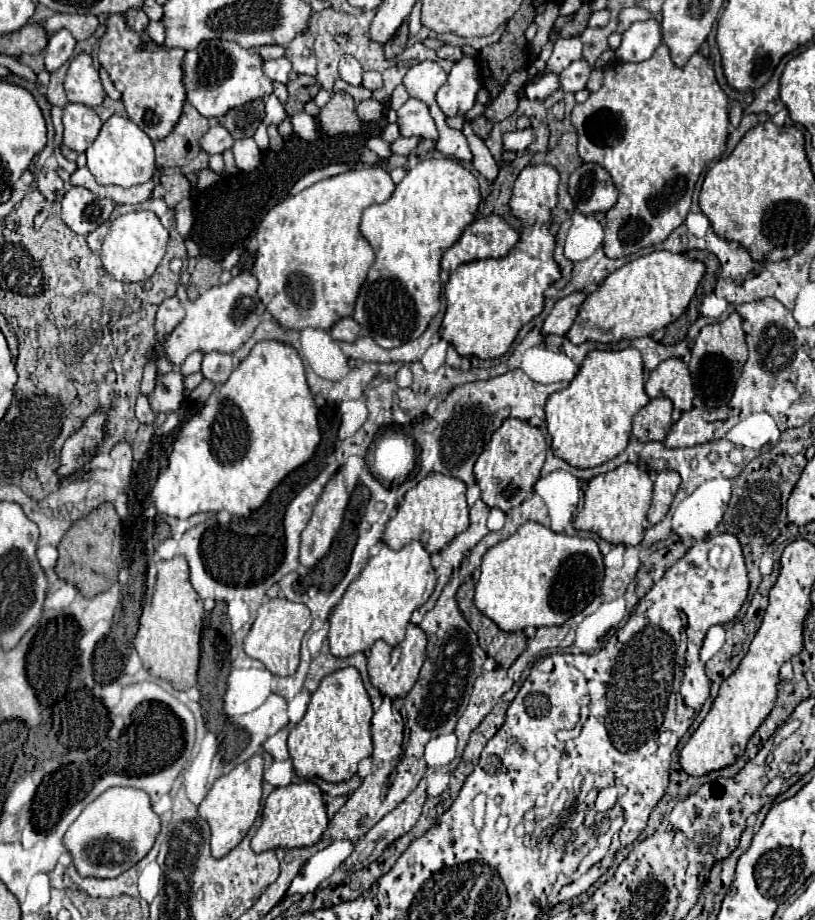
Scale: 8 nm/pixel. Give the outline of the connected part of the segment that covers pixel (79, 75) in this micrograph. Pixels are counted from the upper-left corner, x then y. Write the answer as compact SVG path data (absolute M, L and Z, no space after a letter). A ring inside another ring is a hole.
M80 53L70 61L64 85L70 103L98 107L106 97L100 83L100 75L94 69L92 57L88 53Z

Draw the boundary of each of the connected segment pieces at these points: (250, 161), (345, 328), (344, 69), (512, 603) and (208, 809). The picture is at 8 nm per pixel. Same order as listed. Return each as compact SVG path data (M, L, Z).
M252 139L236 141L232 147L232 153L234 153L238 169L242 169L242 171L252 171L260 161L260 149Z
M344 317L332 325L328 335L336 341L356 341L360 337L360 325L352 317Z
M342 55L340 59L340 79L344 79L350 85L360 85L362 83L362 67L352 55Z
M536 521L520 525L514 535L490 547L482 557L480 571L474 603L502 631L566 623L594 601L604 579L602 553L596 541L554 533Z
M254 755L248 761L236 765L228 775L222 775L220 779L216 779L212 789L200 803L198 807L200 817L204 817L212 829L210 845L212 845L212 855L216 859L232 851L248 833L248 829L254 825L260 811L260 799L262 799L262 773L264 773L264 759L262 755Z

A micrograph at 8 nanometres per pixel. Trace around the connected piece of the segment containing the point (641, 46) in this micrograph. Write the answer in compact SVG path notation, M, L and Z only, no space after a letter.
M658 19L636 21L622 35L622 45L616 51L618 61L640 63L652 57L654 49L662 43L662 25Z

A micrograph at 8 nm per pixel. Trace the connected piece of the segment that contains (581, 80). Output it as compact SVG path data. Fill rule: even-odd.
M584 59L570 63L570 65L558 75L558 79L560 79L560 91L564 91L564 93L576 93L576 91L584 89L590 71L592 71L592 67L590 67Z

